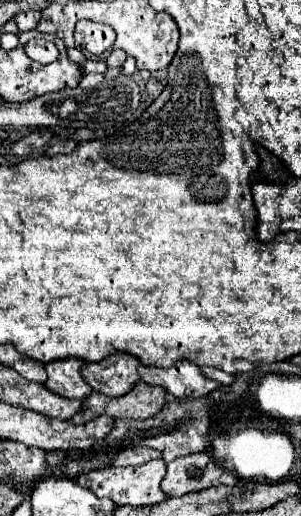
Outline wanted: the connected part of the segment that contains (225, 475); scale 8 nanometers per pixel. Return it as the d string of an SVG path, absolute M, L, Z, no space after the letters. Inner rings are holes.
M208 453L178 457L168 463L168 473L162 479L162 491L178 497L192 491L202 491L216 485L236 485L238 477L218 467Z

